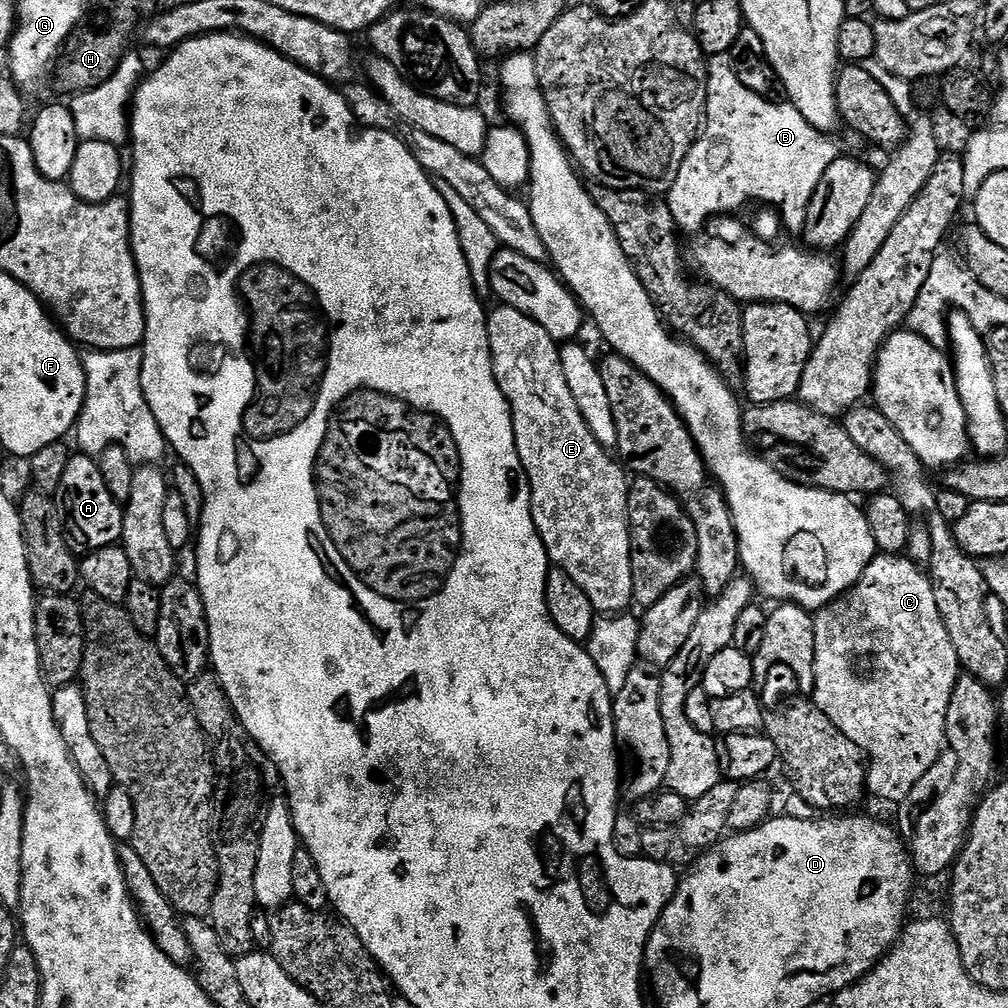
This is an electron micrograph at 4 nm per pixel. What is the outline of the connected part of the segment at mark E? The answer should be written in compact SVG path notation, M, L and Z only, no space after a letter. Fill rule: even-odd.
M496 306L488 312L488 341L494 378L508 399L518 458L532 491L534 526L546 546L549 561L563 572L568 572L570 578L586 590L586 598L590 598L597 613L627 613L634 604L632 539L628 529L629 473L615 459L612 461L608 457L611 456L609 449L602 447L594 434L590 434L590 428L578 410L578 402L574 402L574 394L570 394L570 386L566 386L558 341L550 338L545 328L538 326L538 322L524 312Z

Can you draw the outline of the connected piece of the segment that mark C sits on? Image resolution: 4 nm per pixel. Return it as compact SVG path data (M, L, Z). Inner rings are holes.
M878 554L878 555L876 555L876 556L875 556L875 557L874 557L874 558L873 558L873 560L872 560L872 561L871 561L871 562L870 562L870 566L866 566L866 570L865 570L865 571L864 571L864 573L863 573L863 574L862 574L862 578L858 578L858 582L857 582L857 583L856 583L856 585L855 585L855 586L853 586L853 588L850 588L850 589L848 589L848 591L847 591L847 592L845 592L845 593L844 593L844 595L843 595L843 596L841 596L841 597L840 597L840 599L838 599L838 600L834 600L834 601L832 601L832 603L831 603L831 604L829 604L829 605L828 605L828 607L827 607L827 608L822 608L822 609L819 609L819 611L817 611L817 612L816 612L816 613L815 613L815 616L814 616L814 619L815 619L815 622L816 622L816 625L815 625L815 626L814 626L814 682L815 682L815 683L816 683L816 686L815 686L815 688L813 688L813 689L812 689L812 691L811 691L811 693L810 693L810 696L811 696L811 699L812 699L812 700L813 700L813 701L814 701L814 703L815 703L815 705L816 705L816 707L817 707L817 709L818 709L818 710L819 710L819 711L820 711L820 712L821 712L821 713L822 713L822 714L826 714L826 718L830 718L830 722L834 722L834 726L838 726L838 730L842 730L842 734L846 734L846 738L850 738L850 742L854 742L854 746L858 746L858 747L859 747L859 748L861 748L861 749L862 749L862 750L863 750L863 751L864 751L864 754L865 754L865 757L866 757L866 760L867 760L867 763L868 763L868 764L869 764L869 765L870 765L870 767L869 767L869 768L868 768L868 778L867 778L867 781L866 781L866 788L867 788L867 791L868 791L868 792L869 792L869 793L871 793L871 795L872 795L872 792L873 792L873 794L874 794L874 795L876 795L876 796L877 796L877 798L878 798L878 799L880 799L880 800L893 800L893 802L899 802L899 801L902 801L902 800L904 800L904 799L905 799L905 798L906 798L906 794L910 794L910 790L914 790L914 786L918 786L918 778L922 778L922 774L926 774L926 770L930 770L930 766L934 766L934 762L938 762L938 758L939 758L939 757L940 757L940 753L941 753L941 752L943 752L943 750L944 750L944 746L945 746L945 743L946 743L946 722L947 722L947 721L948 721L948 711L949 711L949 710L950 710L950 700L951 700L951 698L952 698L952 695L953 695L953 694L954 694L954 688L955 688L955 686L956 686L956 683L957 683L957 682L958 682L958 678L959 678L959 677L960 677L960 675L961 675L961 674L962 674L962 669L961 669L961 666L960 666L960 659L959 659L959 658L958 658L958 654L957 654L957 653L956 653L956 651L955 651L955 650L954 650L954 642L950 642L950 634L946 634L946 622L942 622L942 614L938 614L938 602L934 602L934 586L933 586L933 585L932 585L932 582L931 582L931 579L930 579L930 577L929 577L929 575L928 575L928 573L927 573L927 571L925 571L925 569L924 569L924 568L923 568L923 567L921 567L921 565L919 565L919 564L916 564L916 563L914 563L914 562L913 562L913 560L909 560L909 559L908 559L908 557L907 557L907 555L904 555L904 554L901 554L901 555L899 555L899 556L886 556L886 555L883 555L883 554Z

